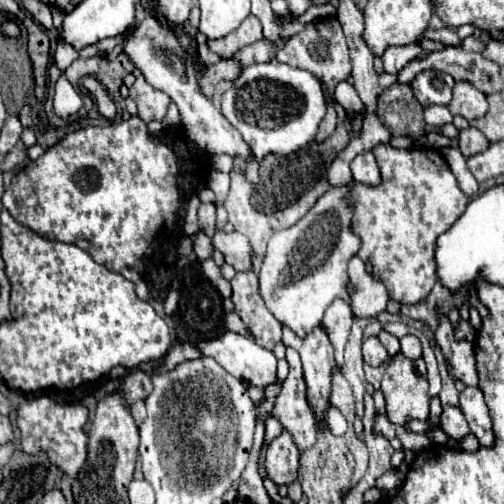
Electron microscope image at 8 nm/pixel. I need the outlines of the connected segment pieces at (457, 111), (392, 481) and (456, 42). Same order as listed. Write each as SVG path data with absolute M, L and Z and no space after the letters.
M455 82L453 100L449 102L449 112L453 116L463 116L465 120L477 120L487 114L487 98L469 82Z
M403 462L399 468L391 468L387 474L383 474L381 478L377 478L375 486L377 486L379 490L391 490L391 488L395 488L395 486L403 480L407 468L409 468L409 466L407 466L405 462Z
M429 28L429 30L425 30L425 38L443 42L445 46L461 46L461 38L451 28L441 28L441 30L431 30Z

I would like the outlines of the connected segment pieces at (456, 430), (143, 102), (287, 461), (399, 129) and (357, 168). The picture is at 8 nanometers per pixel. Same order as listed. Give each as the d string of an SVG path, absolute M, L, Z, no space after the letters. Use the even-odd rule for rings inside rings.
M445 406L443 408L441 428L453 440L461 440L465 434L469 434L469 424L467 424L463 412L457 406Z
M139 76L135 80L135 84L131 86L131 98L137 104L139 118L145 120L145 122L163 120L165 114L167 114L167 108L171 104L171 98L165 92L161 92L157 88L153 88L151 84L147 84L143 76Z
M283 432L281 436L277 436L269 444L267 458L265 458L265 468L267 468L269 478L277 486L289 486L291 482L297 480L299 448L295 446L289 432Z
M397 82L389 86L379 96L377 116L391 134L409 136L411 140L419 140L421 136L425 136L423 108L421 104L417 104L409 84Z
M373 152L357 154L351 162L351 174L355 182L367 184L367 186L379 186L381 184L381 170L373 156Z

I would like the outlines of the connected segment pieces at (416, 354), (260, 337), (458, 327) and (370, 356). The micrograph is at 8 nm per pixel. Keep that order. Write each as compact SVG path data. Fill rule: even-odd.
M405 336L405 338L401 338L401 352L407 358L411 358L411 360L421 358L421 342L419 342L419 338L417 336Z
M239 272L233 280L233 302L237 314L249 328L255 342L263 348L273 348L281 340L281 322L267 310L261 294L259 282L253 272Z
M459 320L459 322L455 324L455 338L457 338L457 340L475 342L475 336L477 336L477 332L475 332L475 328L471 326L469 320Z
M369 336L363 340L363 360L369 366L381 366L387 360L387 350L385 346L379 342L377 336Z

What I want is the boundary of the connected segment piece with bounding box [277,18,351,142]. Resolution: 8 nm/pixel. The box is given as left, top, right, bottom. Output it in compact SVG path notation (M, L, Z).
M325 18L325 20L317 20L307 24L307 28L295 36L289 38L289 44L285 44L285 48L277 54L277 60L301 70L307 70L311 74L315 74L325 86L327 86L327 94L329 94L329 102L327 102L327 118L321 122L321 128L317 132L317 142L325 142L337 126L337 114L335 114L335 102L333 102L333 92L335 86L339 82L343 82L349 74L351 74L351 60L349 60L349 48L347 48L347 40L345 34L341 30L341 24L337 18Z

